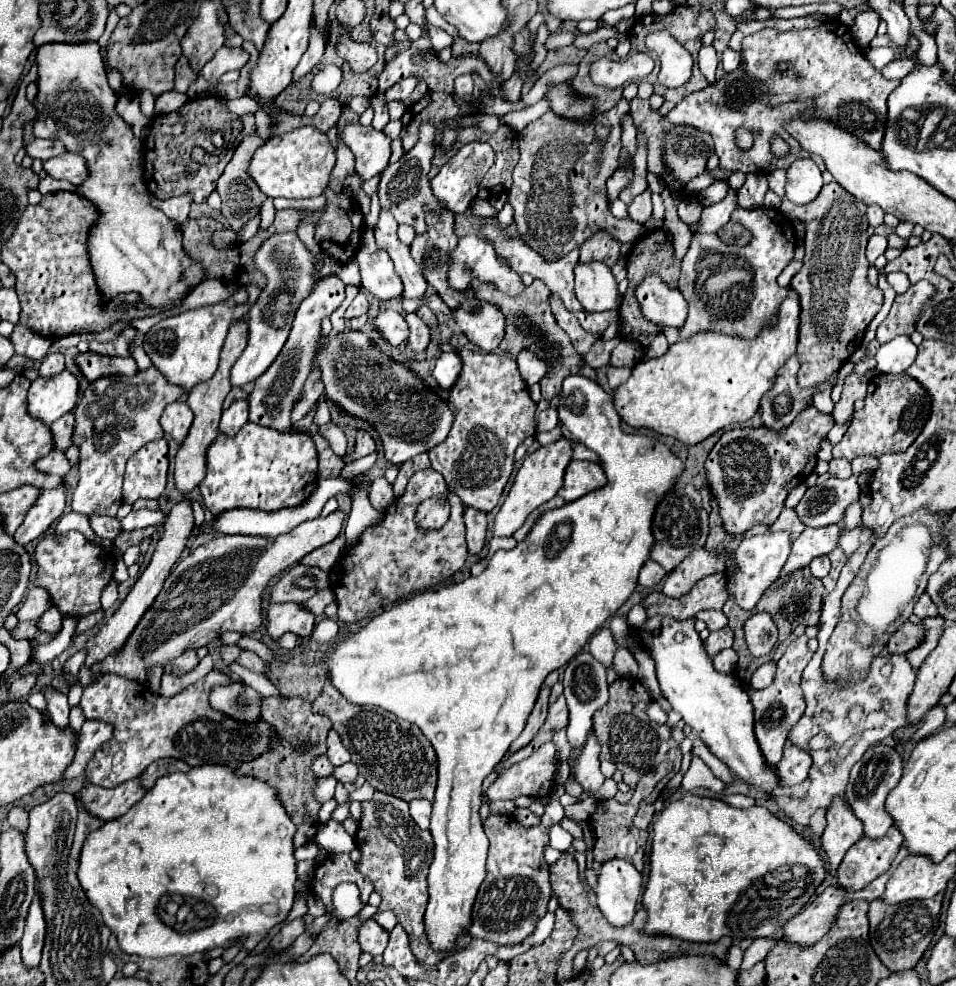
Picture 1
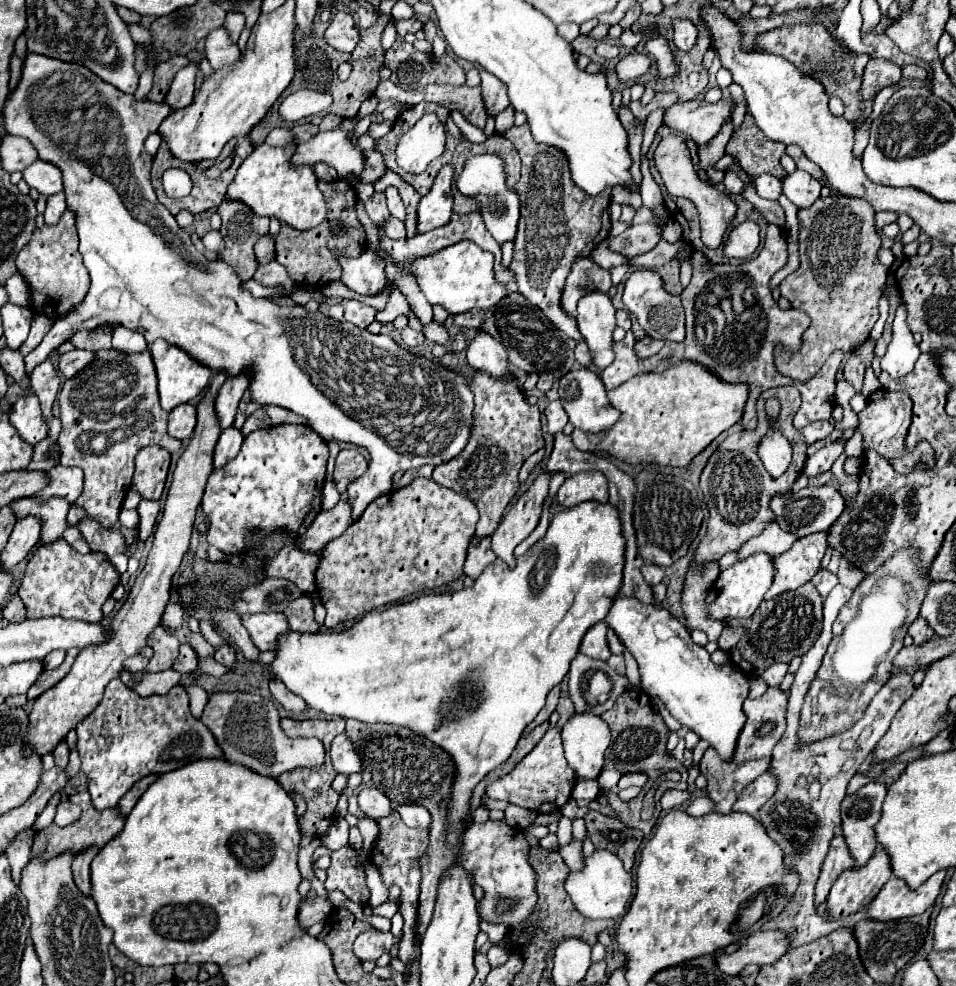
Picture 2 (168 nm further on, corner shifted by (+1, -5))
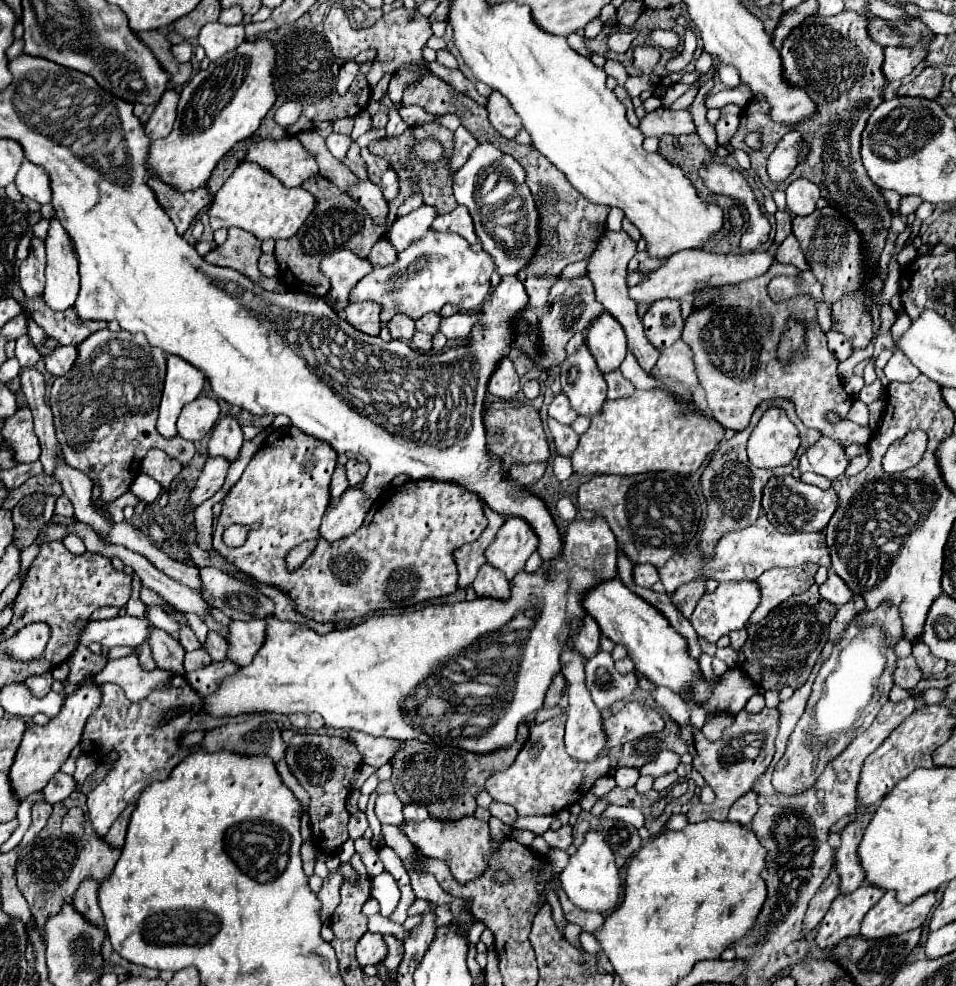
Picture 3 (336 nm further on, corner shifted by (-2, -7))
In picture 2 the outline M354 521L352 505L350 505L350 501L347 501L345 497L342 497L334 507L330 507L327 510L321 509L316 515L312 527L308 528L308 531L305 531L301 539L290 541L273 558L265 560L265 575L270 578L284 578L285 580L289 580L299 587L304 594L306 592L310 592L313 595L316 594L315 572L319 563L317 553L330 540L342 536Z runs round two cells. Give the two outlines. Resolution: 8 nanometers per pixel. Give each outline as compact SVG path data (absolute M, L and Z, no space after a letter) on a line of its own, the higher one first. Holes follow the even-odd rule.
M342 497L334 507L327 510L321 509L312 527L305 531L301 539L293 541L303 552L317 554L330 540L342 536L354 521L350 501Z
M290 543L273 558L265 560L265 575L270 578L284 578L293 582L305 594L316 594L315 572L318 568L319 557L317 554L303 552Z

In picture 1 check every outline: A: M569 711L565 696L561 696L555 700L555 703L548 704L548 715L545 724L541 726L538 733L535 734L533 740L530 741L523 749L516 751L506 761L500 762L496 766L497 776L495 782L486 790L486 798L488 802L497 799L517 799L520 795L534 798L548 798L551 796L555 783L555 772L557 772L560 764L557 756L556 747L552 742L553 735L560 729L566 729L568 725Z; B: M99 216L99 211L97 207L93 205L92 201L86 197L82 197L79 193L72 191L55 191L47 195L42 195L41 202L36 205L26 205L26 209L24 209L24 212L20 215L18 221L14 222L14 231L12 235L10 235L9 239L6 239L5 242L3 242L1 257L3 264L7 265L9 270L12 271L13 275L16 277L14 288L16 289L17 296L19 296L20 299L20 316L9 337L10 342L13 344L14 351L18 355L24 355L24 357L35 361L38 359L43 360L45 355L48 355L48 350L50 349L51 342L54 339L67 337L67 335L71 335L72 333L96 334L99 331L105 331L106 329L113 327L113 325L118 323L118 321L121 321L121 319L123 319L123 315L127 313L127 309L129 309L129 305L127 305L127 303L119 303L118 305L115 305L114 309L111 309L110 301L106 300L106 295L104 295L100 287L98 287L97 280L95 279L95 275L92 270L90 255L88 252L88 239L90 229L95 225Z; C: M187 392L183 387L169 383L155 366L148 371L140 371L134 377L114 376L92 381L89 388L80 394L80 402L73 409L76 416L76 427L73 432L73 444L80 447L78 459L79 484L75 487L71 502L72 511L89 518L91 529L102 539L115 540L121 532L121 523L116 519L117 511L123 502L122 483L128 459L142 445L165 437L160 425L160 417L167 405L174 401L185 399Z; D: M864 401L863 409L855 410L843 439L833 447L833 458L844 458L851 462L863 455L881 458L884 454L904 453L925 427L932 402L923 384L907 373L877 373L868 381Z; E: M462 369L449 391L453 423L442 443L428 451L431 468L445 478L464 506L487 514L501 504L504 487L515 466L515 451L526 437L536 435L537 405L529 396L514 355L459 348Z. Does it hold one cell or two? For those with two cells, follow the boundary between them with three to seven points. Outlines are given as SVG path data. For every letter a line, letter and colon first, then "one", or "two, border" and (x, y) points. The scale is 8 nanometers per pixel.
A: two, border (551, 742), (544, 742), (534, 752), (514, 762), (500, 772)
B: two, border (15, 325), (27, 326), (50, 342)
C: two, border (88, 517), (92, 515), (115, 517)
D: one
E: one

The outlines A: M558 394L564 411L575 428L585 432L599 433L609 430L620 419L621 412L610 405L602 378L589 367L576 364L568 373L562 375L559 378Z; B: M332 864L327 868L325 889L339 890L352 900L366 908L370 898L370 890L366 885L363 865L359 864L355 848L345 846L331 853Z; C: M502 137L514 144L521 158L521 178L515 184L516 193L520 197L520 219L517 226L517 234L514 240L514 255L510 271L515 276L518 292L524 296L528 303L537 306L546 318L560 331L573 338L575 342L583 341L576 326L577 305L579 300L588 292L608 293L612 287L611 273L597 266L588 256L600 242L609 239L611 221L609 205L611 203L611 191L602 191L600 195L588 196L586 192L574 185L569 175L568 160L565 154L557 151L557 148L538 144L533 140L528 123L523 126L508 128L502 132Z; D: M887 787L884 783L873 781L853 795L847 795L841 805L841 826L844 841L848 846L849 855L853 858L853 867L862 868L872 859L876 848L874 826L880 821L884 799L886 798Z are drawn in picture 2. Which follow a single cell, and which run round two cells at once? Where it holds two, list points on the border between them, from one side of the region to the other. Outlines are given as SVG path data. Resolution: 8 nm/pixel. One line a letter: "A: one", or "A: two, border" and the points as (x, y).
A: one
B: one
C: two, border (587, 257), (580, 256), (569, 267), (559, 297), (559, 306), (574, 319)
D: one

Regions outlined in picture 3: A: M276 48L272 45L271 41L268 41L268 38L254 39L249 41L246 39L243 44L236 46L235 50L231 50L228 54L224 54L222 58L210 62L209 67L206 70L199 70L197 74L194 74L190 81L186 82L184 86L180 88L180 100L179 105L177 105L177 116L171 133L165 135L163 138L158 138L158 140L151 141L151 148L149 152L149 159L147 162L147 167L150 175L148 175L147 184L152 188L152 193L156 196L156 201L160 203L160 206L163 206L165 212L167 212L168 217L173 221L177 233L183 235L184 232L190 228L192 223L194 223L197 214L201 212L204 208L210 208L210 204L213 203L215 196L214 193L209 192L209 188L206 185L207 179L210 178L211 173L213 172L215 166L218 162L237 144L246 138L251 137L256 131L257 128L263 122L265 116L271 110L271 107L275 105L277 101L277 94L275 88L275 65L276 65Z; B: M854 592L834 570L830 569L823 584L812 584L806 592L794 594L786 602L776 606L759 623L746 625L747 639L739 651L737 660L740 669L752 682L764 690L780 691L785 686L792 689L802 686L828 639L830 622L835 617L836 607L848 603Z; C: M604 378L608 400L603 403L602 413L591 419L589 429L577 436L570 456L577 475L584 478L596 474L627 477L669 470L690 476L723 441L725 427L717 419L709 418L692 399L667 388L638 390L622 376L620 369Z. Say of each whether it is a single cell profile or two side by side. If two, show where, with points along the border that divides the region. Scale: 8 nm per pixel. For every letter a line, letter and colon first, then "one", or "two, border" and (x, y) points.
A: two, border (150, 175), (156, 174), (167, 184), (180, 191), (191, 190), (203, 184), (205, 185)
B: two, border (819, 585), (819, 593), (836, 606)
C: two, border (635, 388), (630, 395), (608, 399)

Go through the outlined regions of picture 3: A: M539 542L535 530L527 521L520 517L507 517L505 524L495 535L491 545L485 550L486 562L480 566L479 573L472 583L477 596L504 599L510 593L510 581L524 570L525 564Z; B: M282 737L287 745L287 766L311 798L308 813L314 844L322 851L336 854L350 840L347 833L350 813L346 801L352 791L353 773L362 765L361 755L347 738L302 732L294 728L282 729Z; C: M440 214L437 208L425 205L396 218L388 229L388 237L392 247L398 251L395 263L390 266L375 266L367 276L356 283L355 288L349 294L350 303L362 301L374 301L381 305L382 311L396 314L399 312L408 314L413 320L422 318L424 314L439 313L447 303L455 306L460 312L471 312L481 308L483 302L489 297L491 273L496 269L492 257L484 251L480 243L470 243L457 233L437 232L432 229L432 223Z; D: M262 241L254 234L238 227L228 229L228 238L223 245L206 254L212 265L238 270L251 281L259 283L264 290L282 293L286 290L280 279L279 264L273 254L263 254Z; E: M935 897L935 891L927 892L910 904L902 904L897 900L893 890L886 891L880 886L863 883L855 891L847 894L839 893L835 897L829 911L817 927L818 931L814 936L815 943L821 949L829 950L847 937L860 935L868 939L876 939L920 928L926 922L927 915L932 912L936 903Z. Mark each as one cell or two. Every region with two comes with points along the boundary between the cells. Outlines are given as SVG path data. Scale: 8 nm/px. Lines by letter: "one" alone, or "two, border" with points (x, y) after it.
A: two, border (486, 562), (490, 562), (499, 569), (509, 581)
B: one
C: two, border (431, 229), (417, 241), (413, 241), (404, 249), (398, 251)
D: two, border (262, 253), (256, 262), (256, 266), (266, 277), (278, 277)
E: two, border (885, 890), (862, 917), (860, 934)

